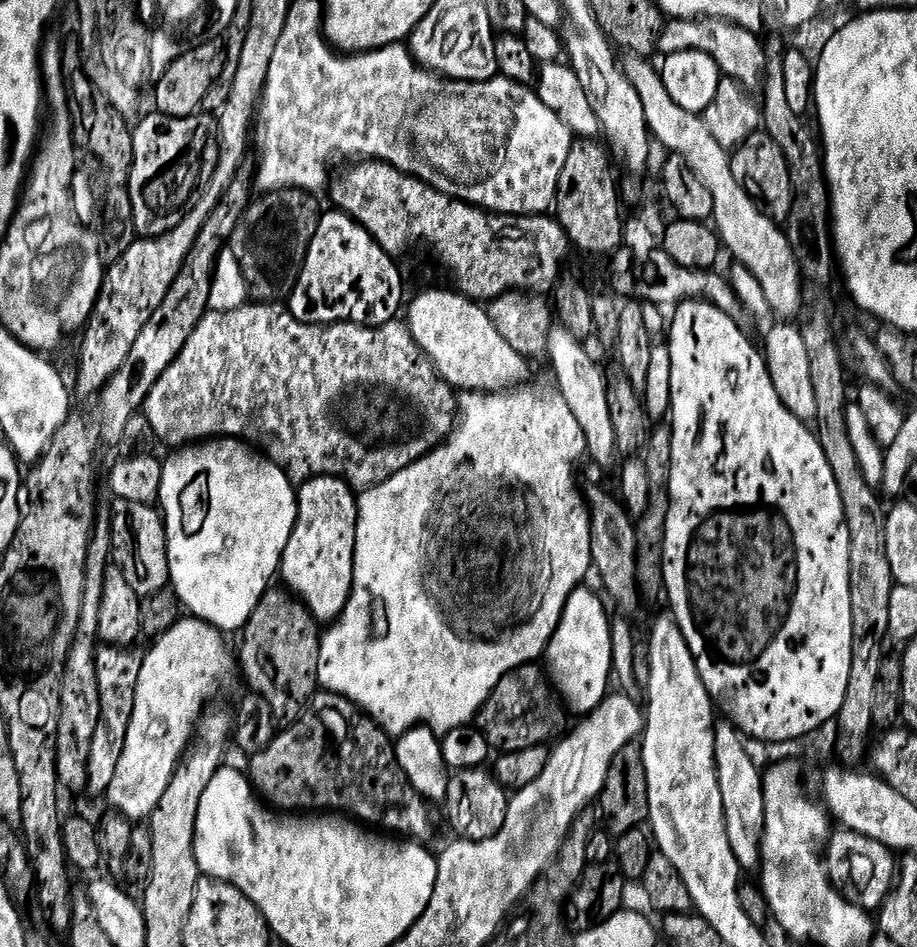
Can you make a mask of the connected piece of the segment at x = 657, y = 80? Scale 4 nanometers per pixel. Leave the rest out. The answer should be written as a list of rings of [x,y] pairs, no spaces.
[[[632,54],[627,58],[629,60],[623,61],[622,67],[634,90],[638,90],[638,98],[642,98],[649,133],[655,139],[657,136],[669,148],[669,153],[683,158],[694,174],[702,178],[702,186],[710,190],[710,198],[714,198],[714,227],[723,247],[727,251],[729,248],[733,256],[731,259],[744,266],[761,283],[766,302],[775,315],[780,315],[780,318],[798,315],[804,304],[806,284],[785,229],[765,216],[760,205],[740,185],[738,178],[734,178],[729,153],[712,137],[703,119],[695,112],[682,110],[682,106],[670,98],[659,71],[655,67],[652,69],[643,56]]]

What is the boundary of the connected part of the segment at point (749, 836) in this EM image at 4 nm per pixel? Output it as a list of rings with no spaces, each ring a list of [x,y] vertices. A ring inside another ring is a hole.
[[[728,722],[717,723],[713,729],[715,736],[715,766],[718,774],[719,790],[722,795],[724,821],[727,838],[741,869],[755,869],[759,865],[760,837],[764,831],[764,790],[763,775],[744,748],[745,741],[739,731]]]

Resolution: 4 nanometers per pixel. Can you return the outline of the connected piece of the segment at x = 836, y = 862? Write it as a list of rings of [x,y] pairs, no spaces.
[[[833,831],[826,841],[826,867],[829,879],[848,894],[852,894],[857,888],[860,891],[858,903],[861,908],[879,909],[888,899],[888,893],[893,887],[894,877],[898,872],[897,857],[882,842],[874,838],[866,838],[857,832],[839,831]]]

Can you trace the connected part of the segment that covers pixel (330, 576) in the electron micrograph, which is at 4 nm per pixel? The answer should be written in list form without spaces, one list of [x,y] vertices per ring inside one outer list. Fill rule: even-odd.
[[[313,476],[299,485],[298,503],[300,509],[296,515],[296,525],[290,534],[290,542],[286,542],[279,575],[282,580],[284,576],[283,583],[299,597],[317,621],[325,622],[340,615],[343,617],[352,598],[354,562],[358,558],[357,493],[347,481],[336,476]]]

